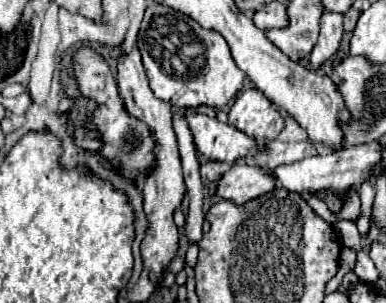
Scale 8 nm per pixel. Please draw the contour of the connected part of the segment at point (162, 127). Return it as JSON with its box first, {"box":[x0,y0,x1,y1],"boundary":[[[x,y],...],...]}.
{"box":[119,47,185,281],"boundary":[[[137,47],[129,55],[119,57],[119,91],[123,97],[125,109],[133,117],[141,119],[155,139],[155,149],[153,149],[155,165],[149,169],[143,181],[143,199],[145,199],[143,207],[145,207],[147,219],[151,221],[151,229],[149,229],[149,235],[141,243],[141,255],[143,255],[143,265],[151,269],[151,281],[157,281],[163,269],[169,265],[169,261],[177,253],[177,227],[173,223],[173,211],[181,205],[183,195],[185,195],[183,167],[181,167],[177,137],[173,129],[173,107],[153,95],[149,81],[145,77],[145,69],[143,69]]]}

